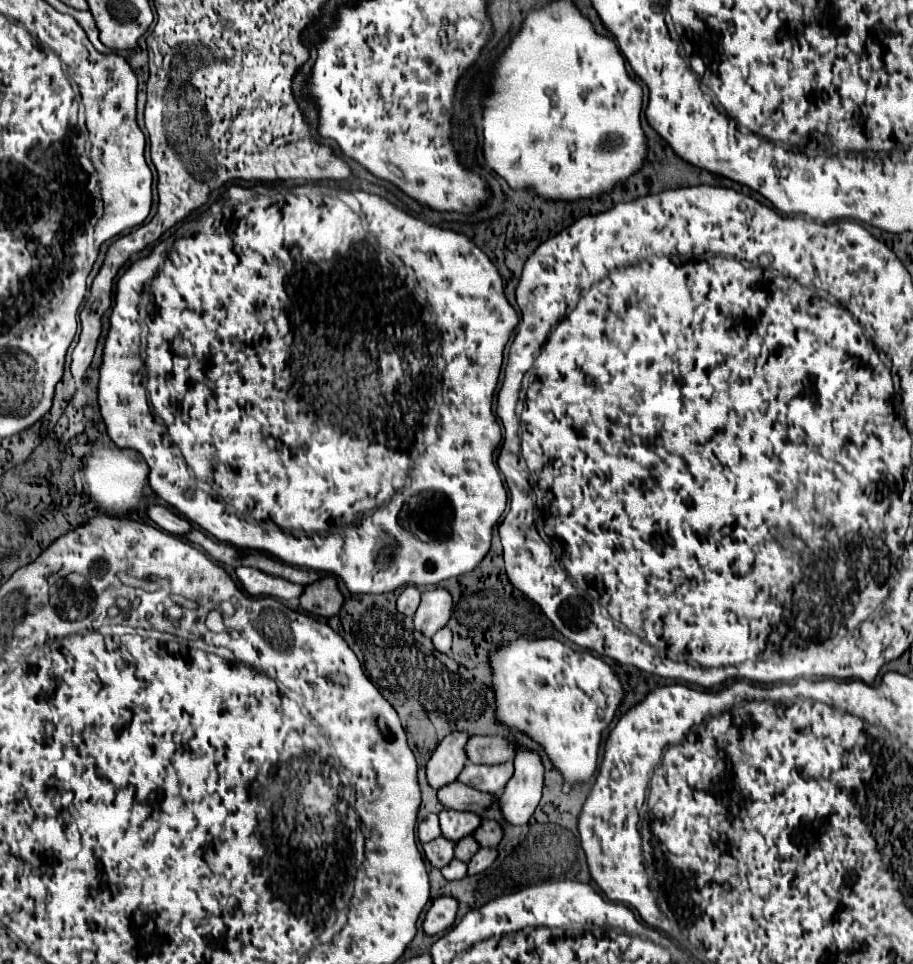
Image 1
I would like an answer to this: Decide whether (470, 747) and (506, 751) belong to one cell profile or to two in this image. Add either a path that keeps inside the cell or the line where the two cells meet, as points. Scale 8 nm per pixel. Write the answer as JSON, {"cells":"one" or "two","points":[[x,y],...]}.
{"cells":"one","points":[[488,741]]}

